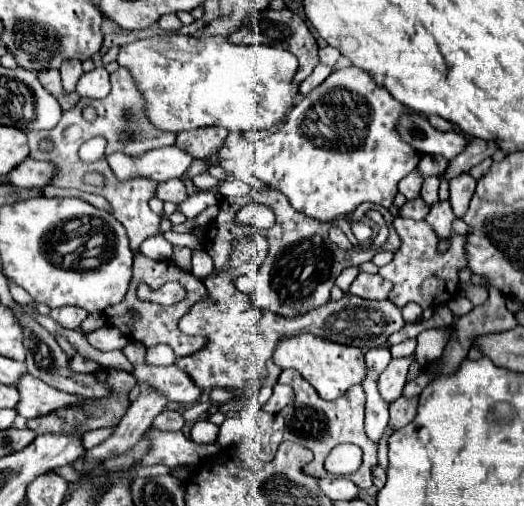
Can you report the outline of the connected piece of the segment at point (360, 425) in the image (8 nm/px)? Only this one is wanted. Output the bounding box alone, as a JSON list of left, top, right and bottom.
[260,370,378,488]

